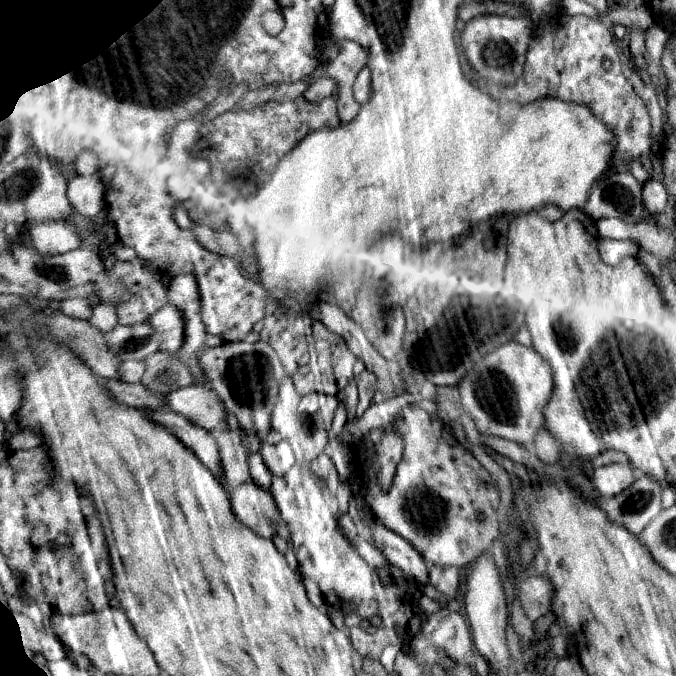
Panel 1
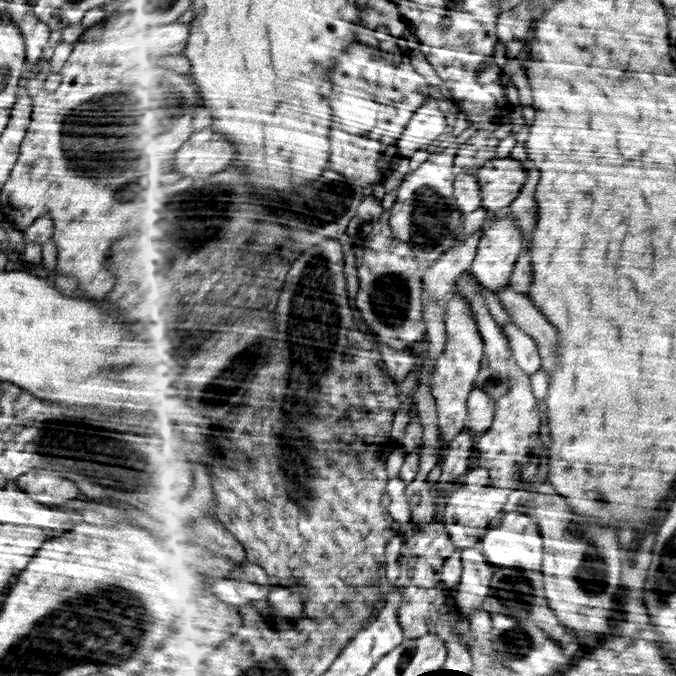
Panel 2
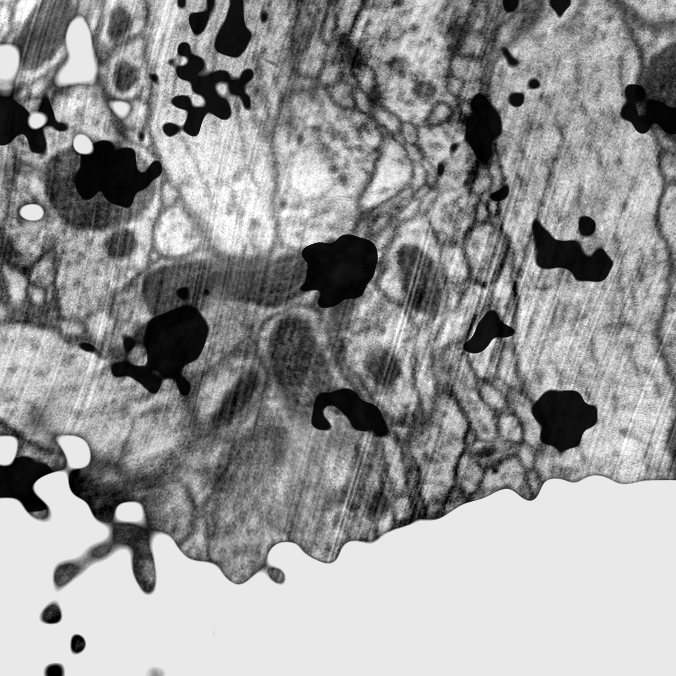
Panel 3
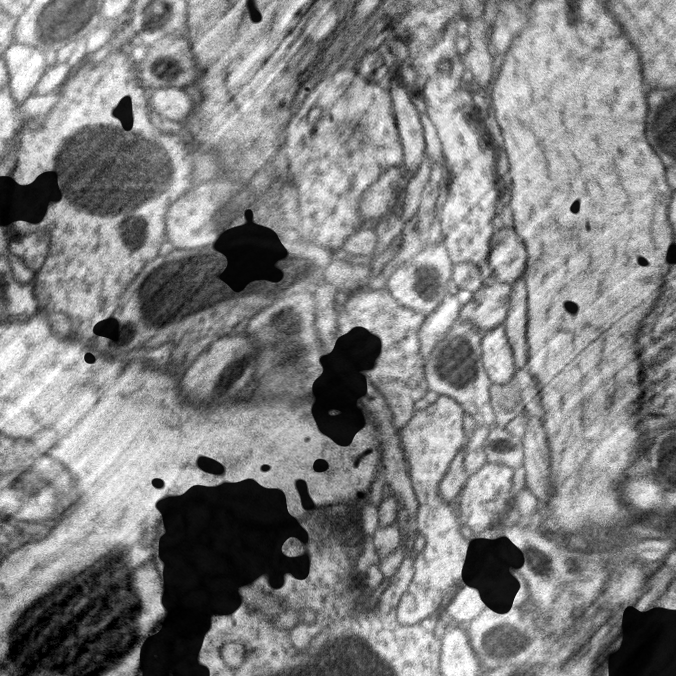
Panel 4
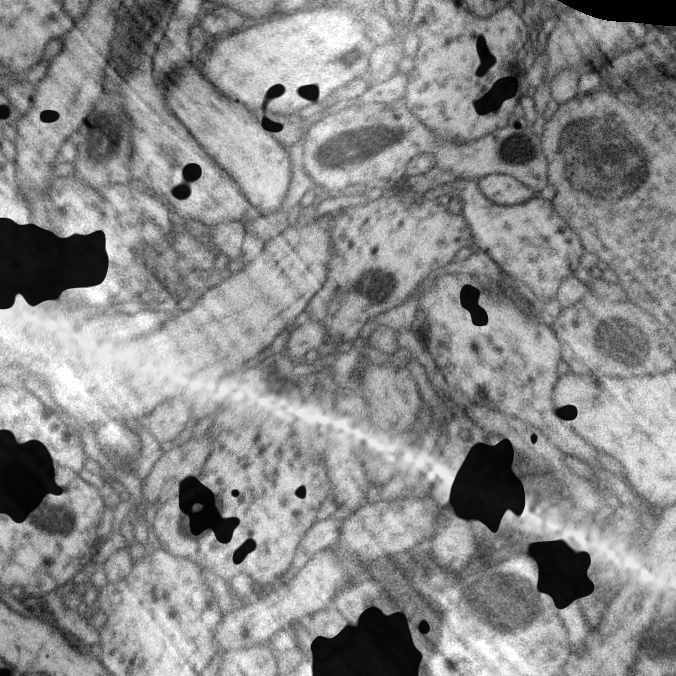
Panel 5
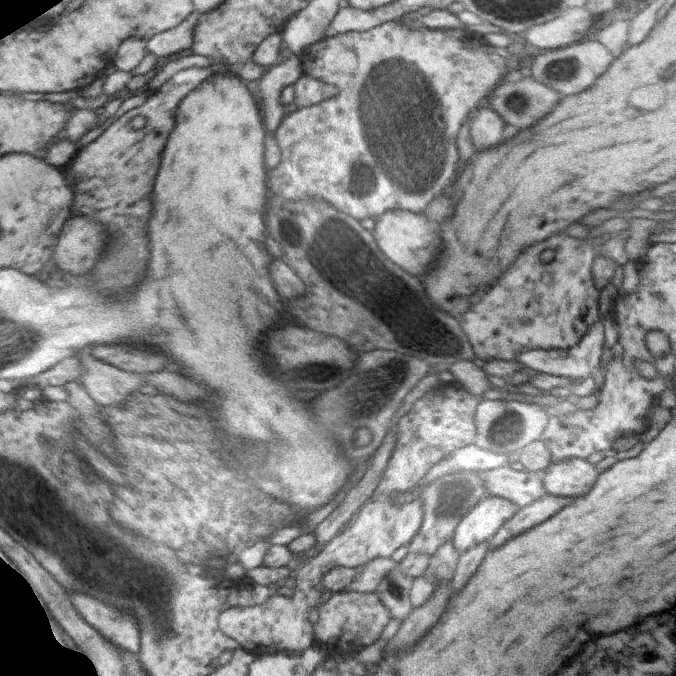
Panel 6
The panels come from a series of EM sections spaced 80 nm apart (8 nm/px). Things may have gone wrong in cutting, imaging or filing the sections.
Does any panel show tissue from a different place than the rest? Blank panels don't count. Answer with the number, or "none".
5

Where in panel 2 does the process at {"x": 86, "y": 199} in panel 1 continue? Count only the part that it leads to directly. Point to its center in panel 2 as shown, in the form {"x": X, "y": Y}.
{"x": 515, "y": 542}

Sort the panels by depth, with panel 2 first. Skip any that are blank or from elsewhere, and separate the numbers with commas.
2, 3, 6, 4, 1

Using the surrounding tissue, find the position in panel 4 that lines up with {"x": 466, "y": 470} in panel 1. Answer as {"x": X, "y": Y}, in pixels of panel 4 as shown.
{"x": 299, "y": 159}

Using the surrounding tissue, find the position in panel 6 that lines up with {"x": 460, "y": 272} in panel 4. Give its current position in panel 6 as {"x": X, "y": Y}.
{"x": 531, "y": 447}

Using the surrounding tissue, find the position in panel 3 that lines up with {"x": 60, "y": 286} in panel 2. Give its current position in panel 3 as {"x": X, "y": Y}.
{"x": 65, "y": 334}

